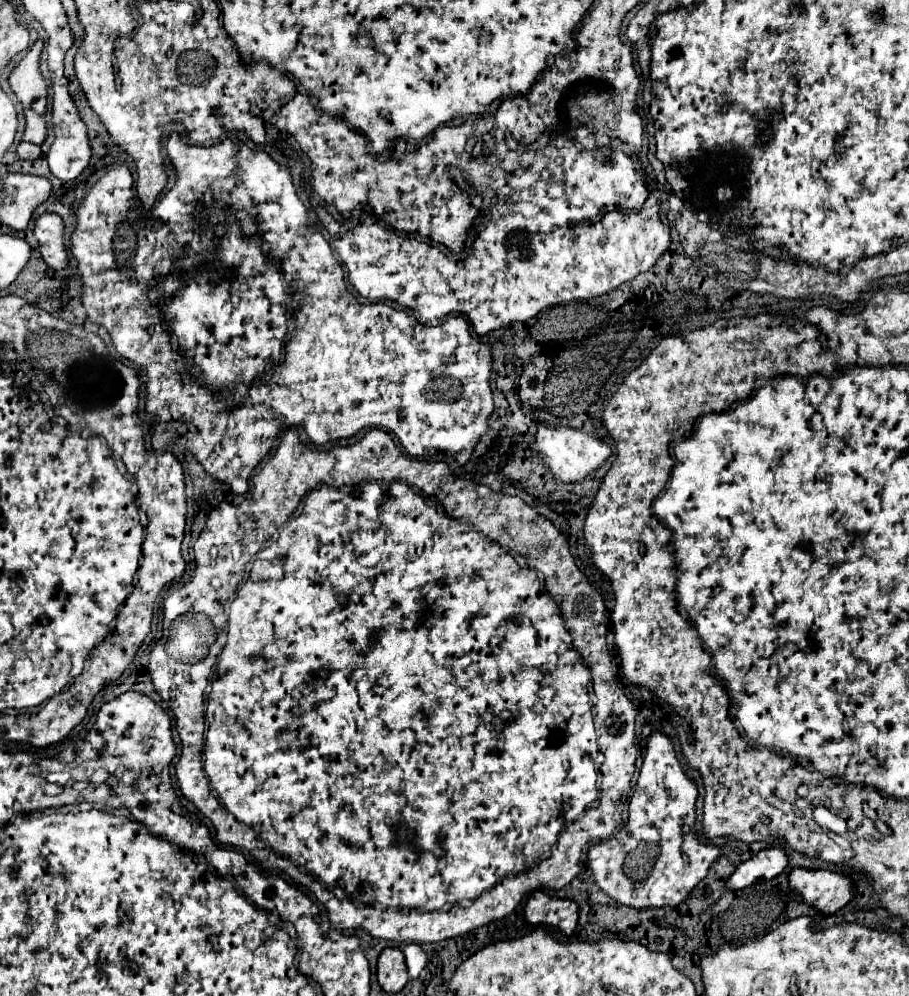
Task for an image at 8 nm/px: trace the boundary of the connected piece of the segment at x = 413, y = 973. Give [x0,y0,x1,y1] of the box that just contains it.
[403,944,427,980]

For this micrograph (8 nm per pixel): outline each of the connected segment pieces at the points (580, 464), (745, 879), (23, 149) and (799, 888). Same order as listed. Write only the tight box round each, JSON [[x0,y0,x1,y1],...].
[[535,422,611,484],[727,844,789,890],[17,142,41,160],[789,868,855,914]]

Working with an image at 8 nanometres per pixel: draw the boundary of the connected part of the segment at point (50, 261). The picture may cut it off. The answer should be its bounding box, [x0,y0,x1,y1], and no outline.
[33,212,69,270]

